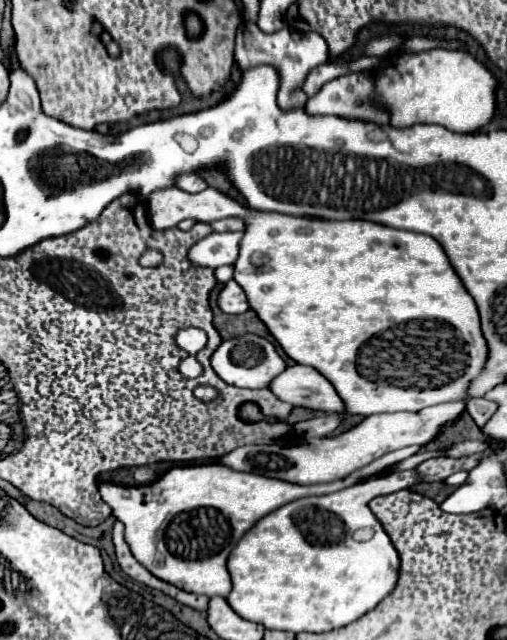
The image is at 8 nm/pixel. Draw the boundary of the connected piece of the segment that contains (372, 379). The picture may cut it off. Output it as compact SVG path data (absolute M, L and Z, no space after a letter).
M175 188L175 190L159 190L157 194L149 196L147 220L149 220L151 228L155 228L155 230L173 228L185 218L219 220L219 218L229 218L229 216L239 216L239 218L245 218L245 222L247 222L247 230L245 230L245 236L243 236L243 242L239 248L239 258L235 262L235 276L233 278L241 284L241 288L245 290L245 294L249 298L251 308L265 322L265 326L269 328L273 338L285 350L285 354L291 356L297 364L307 364L307 366L317 368L337 388L337 392L345 400L345 406L347 406L345 412L359 412L359 414L369 416L369 414L379 414L379 412L399 412L399 410L409 410L409 408L425 408L425 406L465 398L469 382L475 376L479 376L481 366L487 364L489 348L487 348L487 340L483 338L483 332L481 332L477 304L471 298L471 294L465 290L461 278L457 276L457 272L453 270L453 266L445 254L445 250L441 248L441 244L435 238L431 238L427 234L419 234L419 232L397 230L397 228L383 226L383 224L369 222L369 220L311 220L311 218L295 218L295 216L285 216L285 214L273 214L273 212L253 212L253 210L241 206L239 202L235 202L233 198L221 194L215 188L207 188L199 194L189 194L189 192Z

